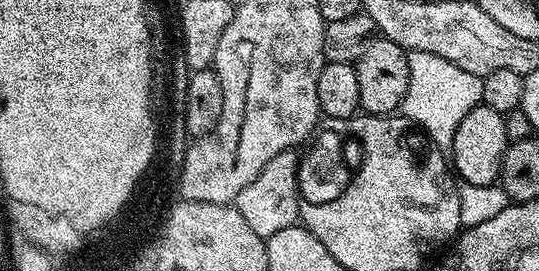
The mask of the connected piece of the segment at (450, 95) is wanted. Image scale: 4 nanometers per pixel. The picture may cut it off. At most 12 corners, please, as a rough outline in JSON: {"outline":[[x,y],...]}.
{"outline":[[408,55],[401,111],[440,149],[482,102],[483,77]]}

